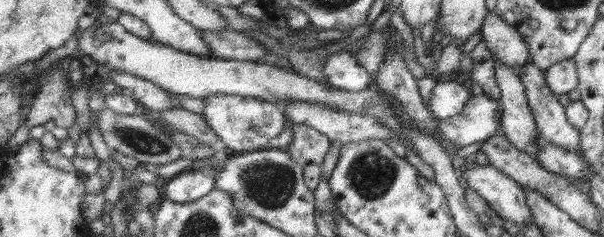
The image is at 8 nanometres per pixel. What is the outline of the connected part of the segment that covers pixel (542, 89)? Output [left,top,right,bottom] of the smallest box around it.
[520,62,580,151]

